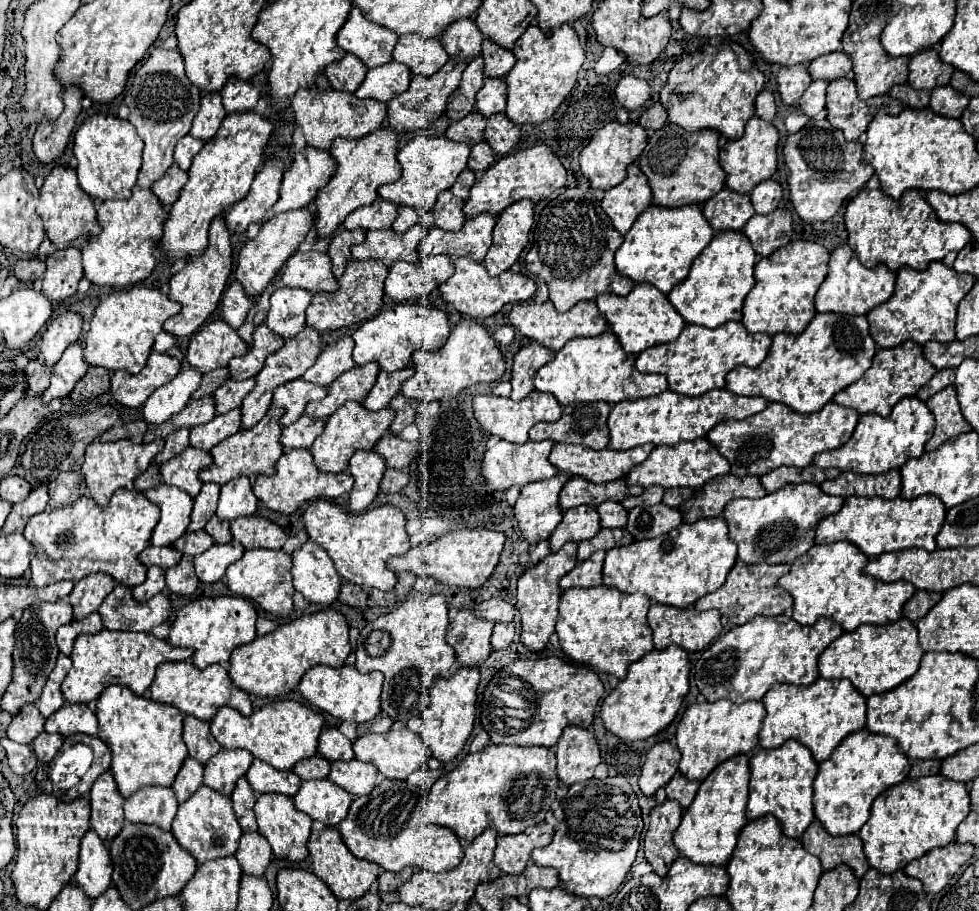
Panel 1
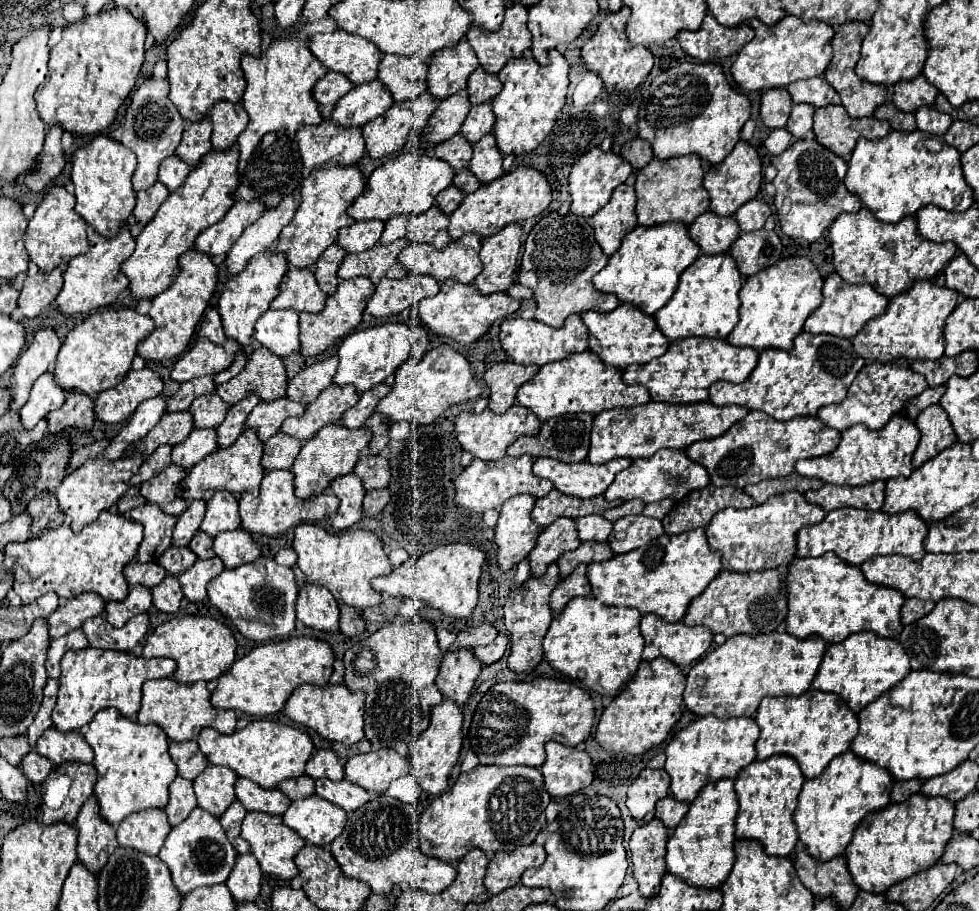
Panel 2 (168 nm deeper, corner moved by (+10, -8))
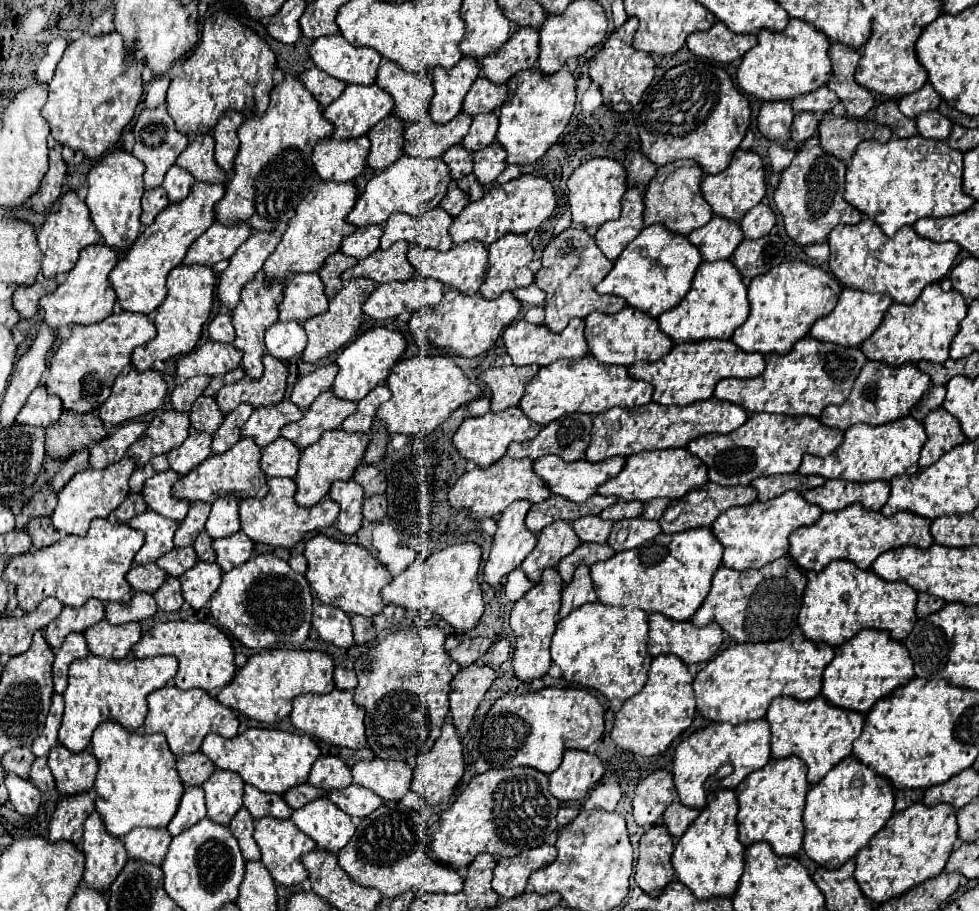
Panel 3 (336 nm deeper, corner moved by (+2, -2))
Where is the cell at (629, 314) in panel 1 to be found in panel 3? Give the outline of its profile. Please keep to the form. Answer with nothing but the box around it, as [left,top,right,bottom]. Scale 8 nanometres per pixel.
[586,308,672,366]

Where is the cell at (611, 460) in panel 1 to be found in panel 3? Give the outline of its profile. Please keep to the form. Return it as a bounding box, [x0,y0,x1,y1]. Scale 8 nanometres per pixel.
[534,456,626,504]

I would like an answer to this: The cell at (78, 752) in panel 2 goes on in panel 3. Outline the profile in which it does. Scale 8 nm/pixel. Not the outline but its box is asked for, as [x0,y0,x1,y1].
[48,744,98,798]

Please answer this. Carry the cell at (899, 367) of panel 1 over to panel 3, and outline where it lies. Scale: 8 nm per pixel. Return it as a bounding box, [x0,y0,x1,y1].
[820,362,930,430]

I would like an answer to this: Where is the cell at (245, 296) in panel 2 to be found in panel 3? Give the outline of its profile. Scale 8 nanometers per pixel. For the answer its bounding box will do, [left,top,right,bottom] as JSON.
[232,278,284,380]

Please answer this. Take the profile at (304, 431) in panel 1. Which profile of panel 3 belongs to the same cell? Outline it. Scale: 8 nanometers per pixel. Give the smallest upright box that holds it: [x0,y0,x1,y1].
[260,438,300,478]

